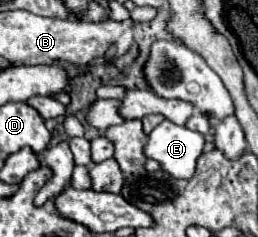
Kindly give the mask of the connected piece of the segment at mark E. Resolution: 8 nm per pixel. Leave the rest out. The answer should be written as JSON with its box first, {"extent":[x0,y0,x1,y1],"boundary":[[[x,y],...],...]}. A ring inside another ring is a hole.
{"extent":[145,120,205,180],"boundary":[[[163,120],[147,136],[145,156],[157,160],[161,170],[177,180],[189,180],[195,172],[197,158],[203,154],[205,136],[185,126]]]}

